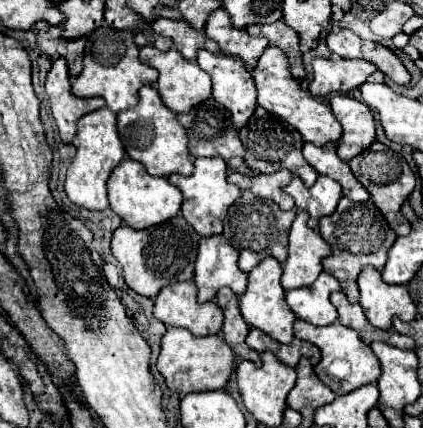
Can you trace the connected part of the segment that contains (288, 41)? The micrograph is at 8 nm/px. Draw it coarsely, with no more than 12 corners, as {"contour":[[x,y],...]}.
{"contour":[[283,21],[249,25],[251,37],[267,37],[287,55],[293,77],[305,77],[299,35]]}

